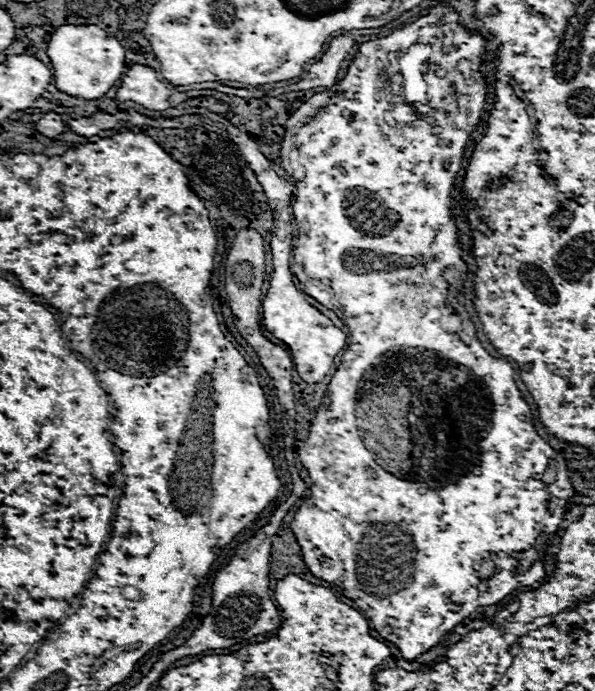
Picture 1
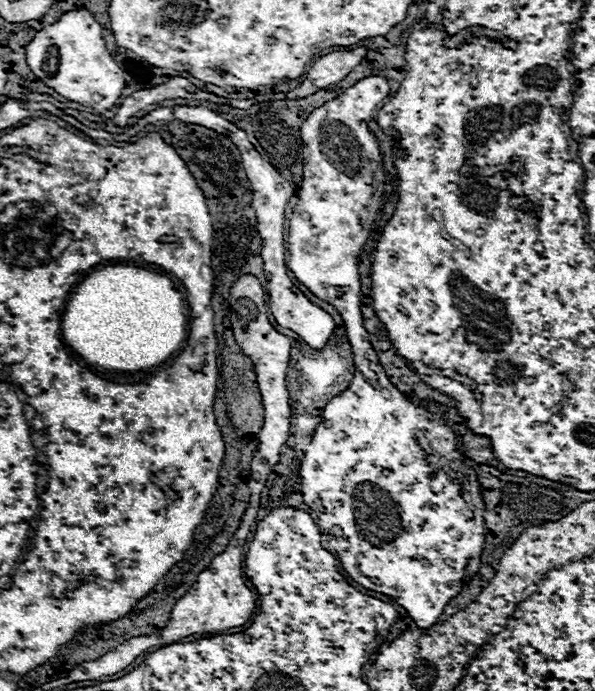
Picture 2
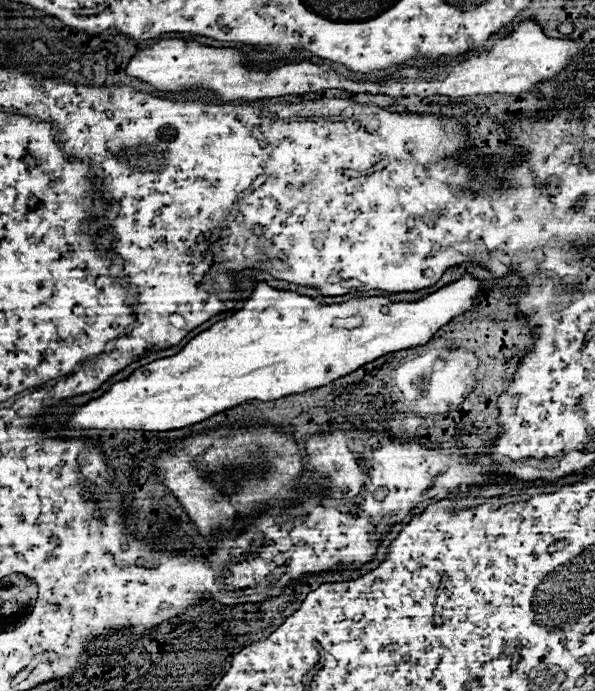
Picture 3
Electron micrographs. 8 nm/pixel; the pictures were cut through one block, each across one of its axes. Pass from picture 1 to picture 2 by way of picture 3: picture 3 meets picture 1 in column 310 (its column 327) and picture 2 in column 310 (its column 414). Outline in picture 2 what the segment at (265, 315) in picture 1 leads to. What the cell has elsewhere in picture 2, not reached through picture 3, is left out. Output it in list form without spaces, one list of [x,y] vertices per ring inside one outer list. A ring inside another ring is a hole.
[[[174,106],[174,108],[156,108],[154,112],[146,114],[138,124],[136,124],[136,132],[140,132],[146,124],[152,124],[156,120],[182,120],[182,122],[192,122],[192,124],[202,124],[206,128],[214,128],[216,132],[228,136],[240,150],[242,154],[242,164],[246,170],[246,176],[252,184],[254,190],[254,200],[252,200],[252,208],[256,212],[256,220],[258,220],[258,234],[262,238],[262,260],[264,260],[264,272],[268,276],[266,280],[266,292],[270,294],[270,310],[276,318],[276,322],[284,328],[294,330],[296,334],[300,334],[304,338],[304,342],[312,348],[324,348],[328,342],[328,336],[334,332],[334,320],[332,316],[318,308],[316,304],[312,304],[302,292],[294,292],[292,290],[292,280],[288,276],[288,268],[286,268],[286,258],[284,258],[284,208],[292,196],[292,186],[282,178],[282,174],[270,166],[266,160],[262,160],[262,156],[256,152],[256,148],[248,142],[246,132],[240,130],[238,126],[234,126],[232,122],[224,120],[222,116],[218,116],[216,112],[212,112],[210,108],[204,106]]]

